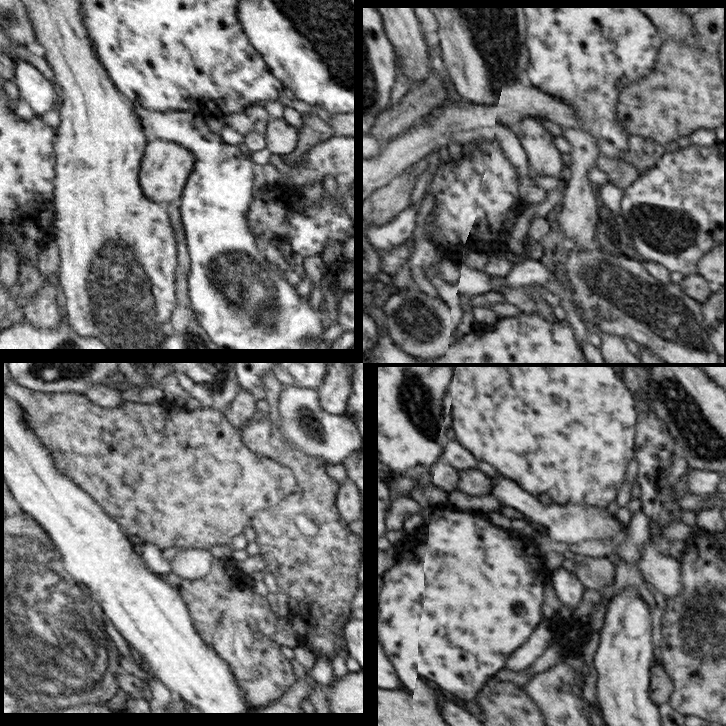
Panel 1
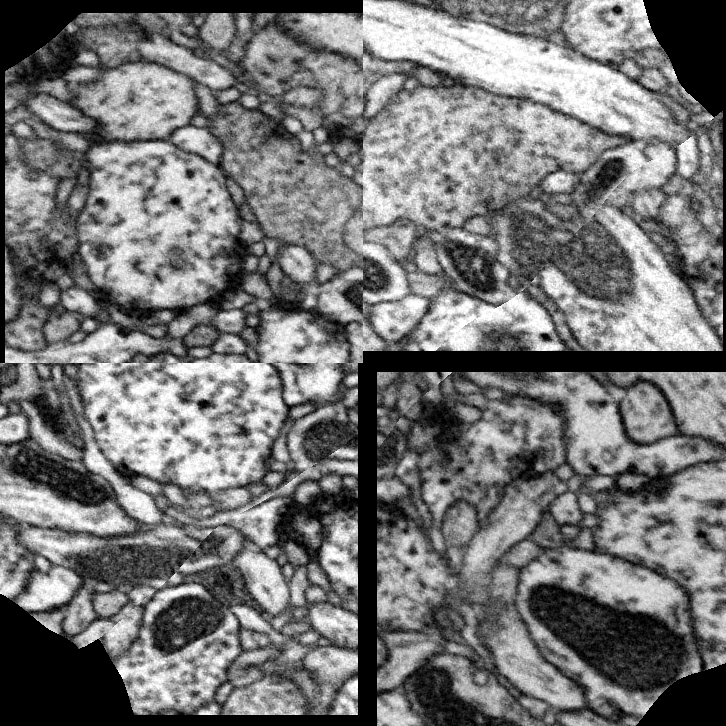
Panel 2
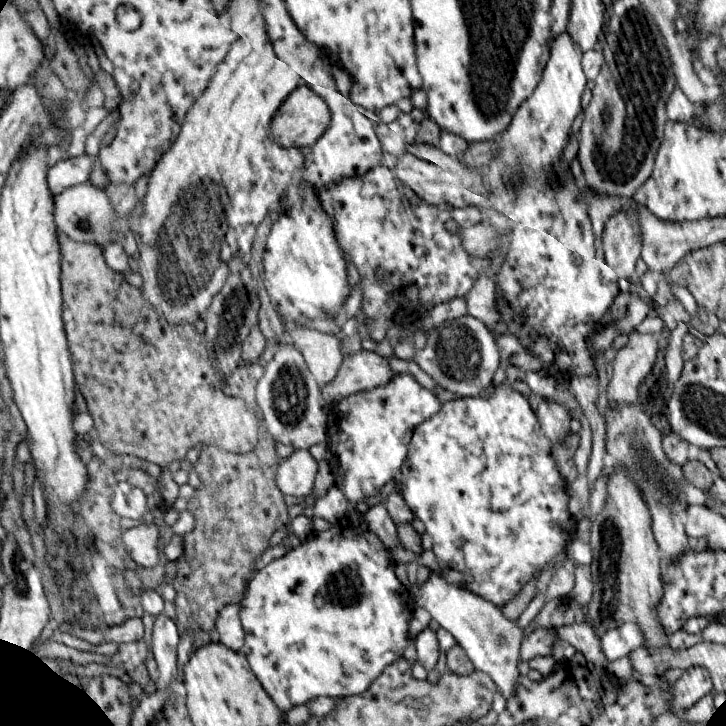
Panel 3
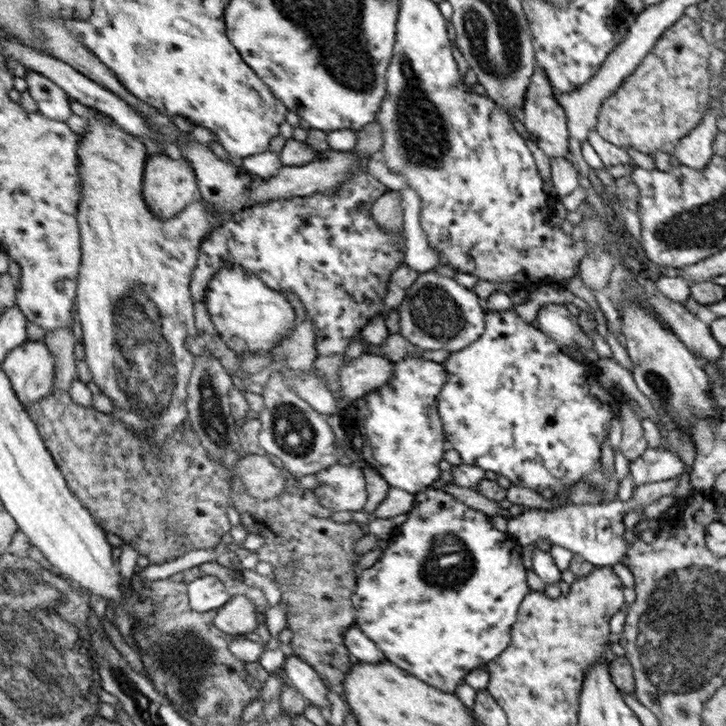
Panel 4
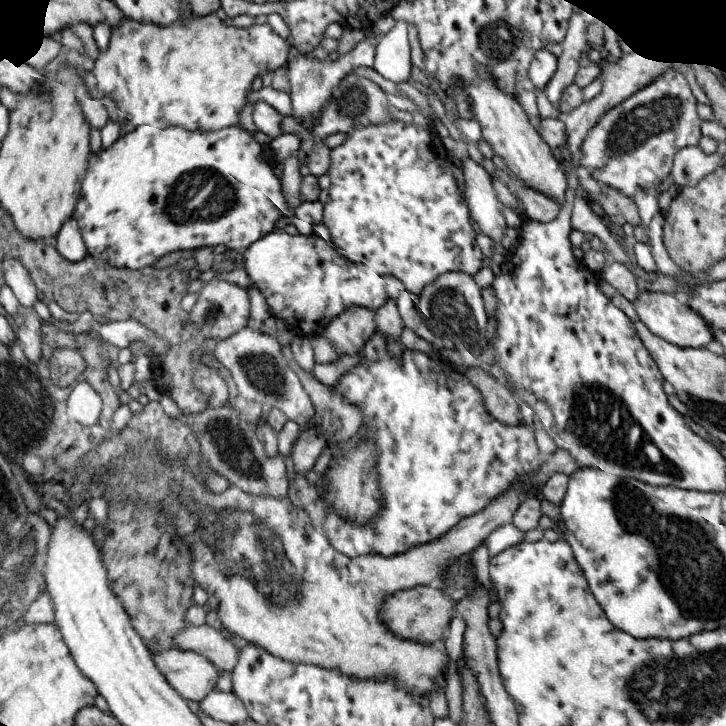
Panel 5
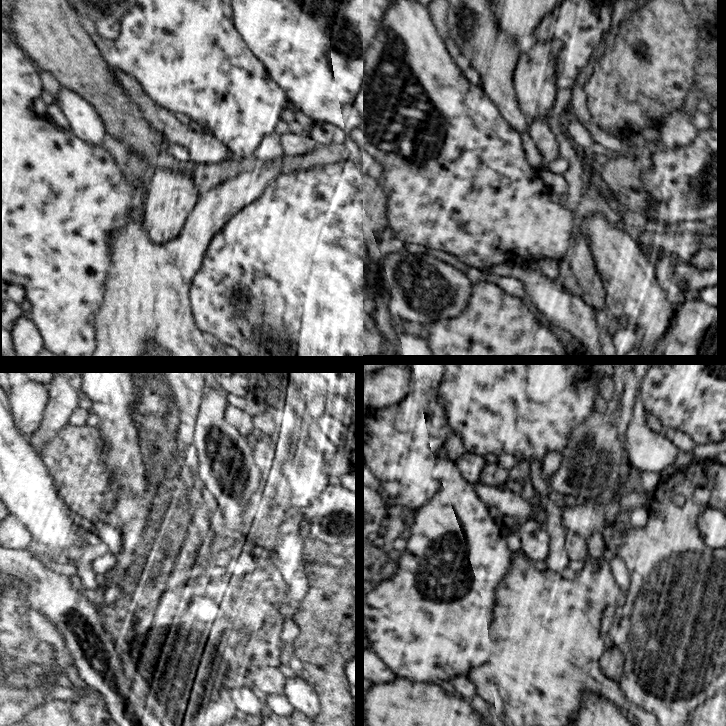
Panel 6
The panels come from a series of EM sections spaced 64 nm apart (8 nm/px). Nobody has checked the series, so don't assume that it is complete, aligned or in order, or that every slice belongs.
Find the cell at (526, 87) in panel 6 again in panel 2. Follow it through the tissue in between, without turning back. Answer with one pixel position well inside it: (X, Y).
(346, 629)

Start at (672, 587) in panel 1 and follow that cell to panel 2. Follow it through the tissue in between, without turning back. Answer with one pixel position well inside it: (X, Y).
(108, 348)

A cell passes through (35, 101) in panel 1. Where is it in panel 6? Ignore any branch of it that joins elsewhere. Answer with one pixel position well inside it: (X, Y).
(87, 122)

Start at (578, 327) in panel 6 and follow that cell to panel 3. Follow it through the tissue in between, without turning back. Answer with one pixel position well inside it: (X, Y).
(556, 422)

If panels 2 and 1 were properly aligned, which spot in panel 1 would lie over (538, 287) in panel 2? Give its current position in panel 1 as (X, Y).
(182, 313)

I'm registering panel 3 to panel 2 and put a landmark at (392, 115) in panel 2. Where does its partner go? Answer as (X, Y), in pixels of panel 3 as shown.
(138, 444)

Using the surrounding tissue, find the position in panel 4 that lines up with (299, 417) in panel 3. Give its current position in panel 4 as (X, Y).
(315, 443)

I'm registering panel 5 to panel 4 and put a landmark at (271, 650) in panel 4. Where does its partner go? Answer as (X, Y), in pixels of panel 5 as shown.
(33, 319)

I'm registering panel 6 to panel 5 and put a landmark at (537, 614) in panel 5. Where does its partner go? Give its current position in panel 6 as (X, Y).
(215, 90)

